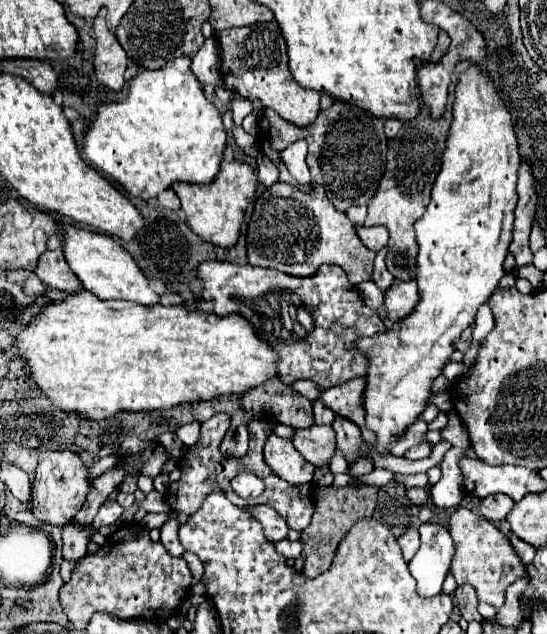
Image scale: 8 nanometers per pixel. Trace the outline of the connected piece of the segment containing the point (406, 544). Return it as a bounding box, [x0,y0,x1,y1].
[399,528,419,562]

